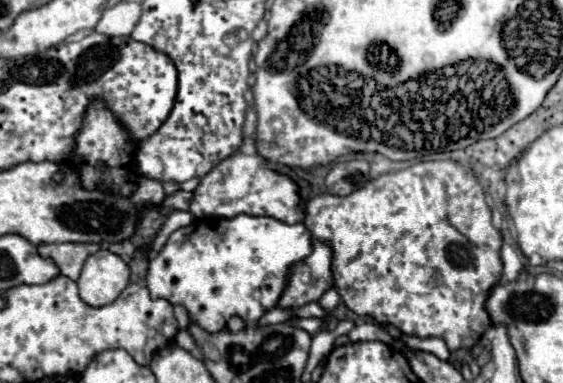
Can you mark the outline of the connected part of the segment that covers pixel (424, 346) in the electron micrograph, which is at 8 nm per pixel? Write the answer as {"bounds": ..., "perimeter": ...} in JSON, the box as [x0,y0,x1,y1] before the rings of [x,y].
{"bounds":[401,336,449,362],"perimeter":[[[401,336],[405,340],[405,344],[409,344],[409,348],[421,348],[423,352],[431,352],[437,358],[449,362],[449,348],[441,338],[415,338],[415,336]]]}

